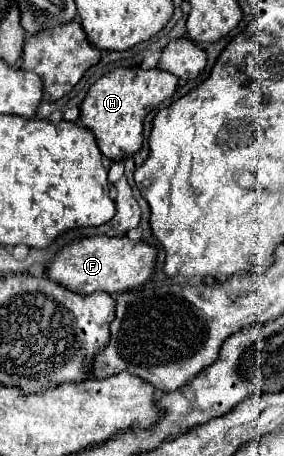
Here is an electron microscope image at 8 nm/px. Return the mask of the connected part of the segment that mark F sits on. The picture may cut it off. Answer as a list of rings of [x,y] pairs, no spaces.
[[[93,235],[77,239],[71,245],[63,247],[51,261],[47,277],[75,293],[105,291],[109,295],[117,295],[147,283],[155,271],[155,259],[157,259],[157,249],[143,241],[131,241],[129,237]]]

